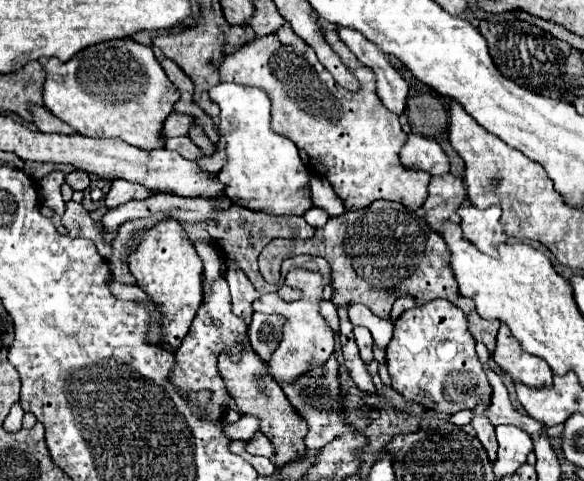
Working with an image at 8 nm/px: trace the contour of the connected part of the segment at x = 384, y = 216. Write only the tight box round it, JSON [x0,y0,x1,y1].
[260,201,500,353]

